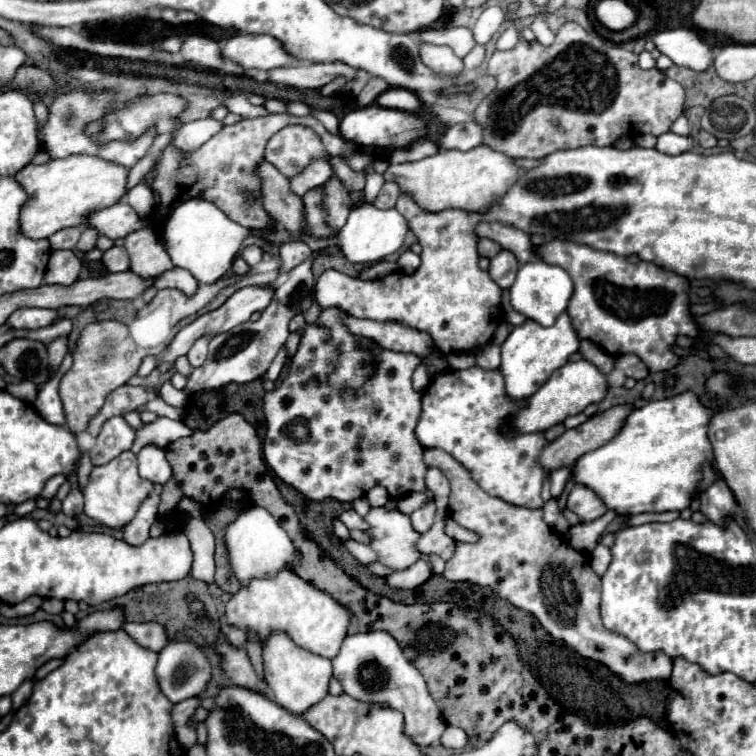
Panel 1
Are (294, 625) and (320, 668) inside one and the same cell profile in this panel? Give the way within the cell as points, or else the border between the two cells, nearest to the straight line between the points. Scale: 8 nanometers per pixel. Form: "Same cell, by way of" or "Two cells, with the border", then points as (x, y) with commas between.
Two cells, with the border (276, 631), (284, 631), (291, 636), (291, 639), (299, 647), (303, 647), (303, 649), (311, 651), (315, 655), (321, 655), (321, 657), (331, 660)

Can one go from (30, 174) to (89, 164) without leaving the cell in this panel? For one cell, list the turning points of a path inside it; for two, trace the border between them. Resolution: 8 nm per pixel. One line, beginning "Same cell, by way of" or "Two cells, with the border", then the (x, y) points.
Same cell, by way of (46, 181)

